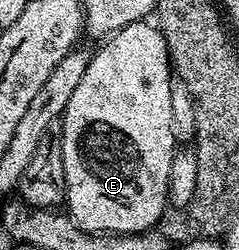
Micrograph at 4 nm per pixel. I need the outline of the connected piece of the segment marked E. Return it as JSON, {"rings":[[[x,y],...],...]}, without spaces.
{"rings":[[[149,20],[137,21],[124,27],[119,33],[112,33],[101,42],[97,50],[93,50],[88,71],[84,71],[84,79],[72,91],[72,99],[68,99],[68,107],[63,111],[60,124],[62,127],[62,154],[64,155],[64,179],[66,180],[65,208],[70,218],[85,233],[144,233],[155,228],[154,225],[168,209],[170,199],[170,176],[172,175],[172,159],[176,152],[174,139],[174,123],[172,121],[172,62],[170,52],[162,30]]]}

